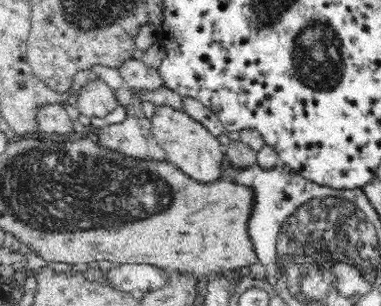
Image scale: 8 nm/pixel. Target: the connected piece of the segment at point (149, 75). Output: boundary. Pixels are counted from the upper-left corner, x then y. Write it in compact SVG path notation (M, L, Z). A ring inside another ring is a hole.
M128 59L119 67L124 85L136 91L153 91L165 86L158 69L150 68L141 59Z

